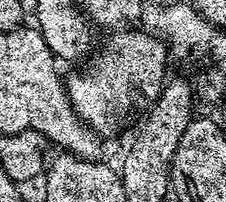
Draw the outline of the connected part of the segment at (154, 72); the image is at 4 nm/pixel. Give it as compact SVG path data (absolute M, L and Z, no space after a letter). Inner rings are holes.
M145 32L118 34L89 65L81 64L77 73L67 74L66 88L74 111L101 135L118 128L143 97L156 99L165 87L169 46L159 36Z

